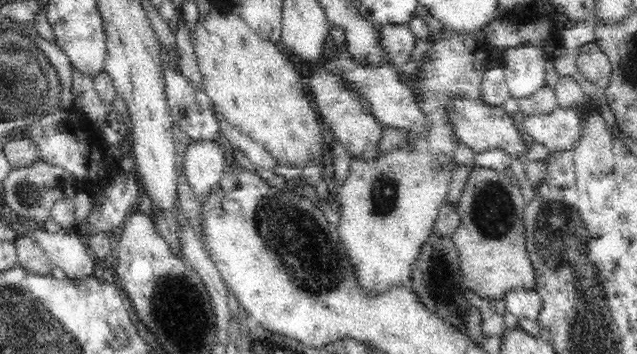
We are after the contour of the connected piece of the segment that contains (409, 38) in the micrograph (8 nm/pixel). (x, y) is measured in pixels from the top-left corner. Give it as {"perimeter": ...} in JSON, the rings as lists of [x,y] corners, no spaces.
{"perimeter":[[[409,23],[381,25],[380,34],[382,44],[398,66],[410,62],[418,37],[412,32]]]}

